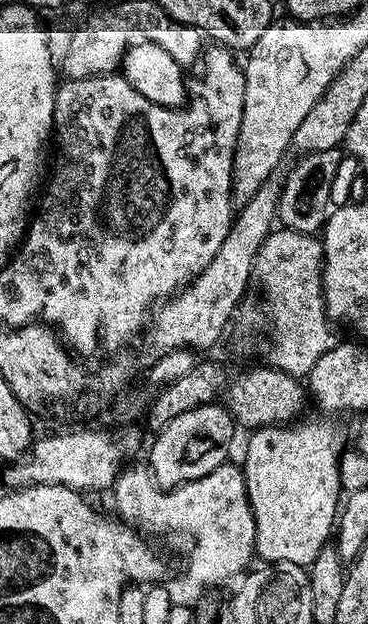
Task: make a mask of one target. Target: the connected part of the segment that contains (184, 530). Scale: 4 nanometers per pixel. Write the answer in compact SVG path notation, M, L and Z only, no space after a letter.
M226 462L213 472L209 472L207 476L200 477L199 480L189 481L185 485L167 491L154 480L148 465L137 465L131 464L122 470L111 489L113 502L117 505L118 512L116 511L116 513L128 525L142 531L147 530L157 534L179 534L191 538L194 544L187 556L187 570L195 581L207 586L217 586L225 584L233 578L238 579L249 568L247 566L250 560L254 559L256 551L254 536L257 529L254 526L254 516L250 510L249 497L246 494L244 471L238 465L235 467L231 462Z

